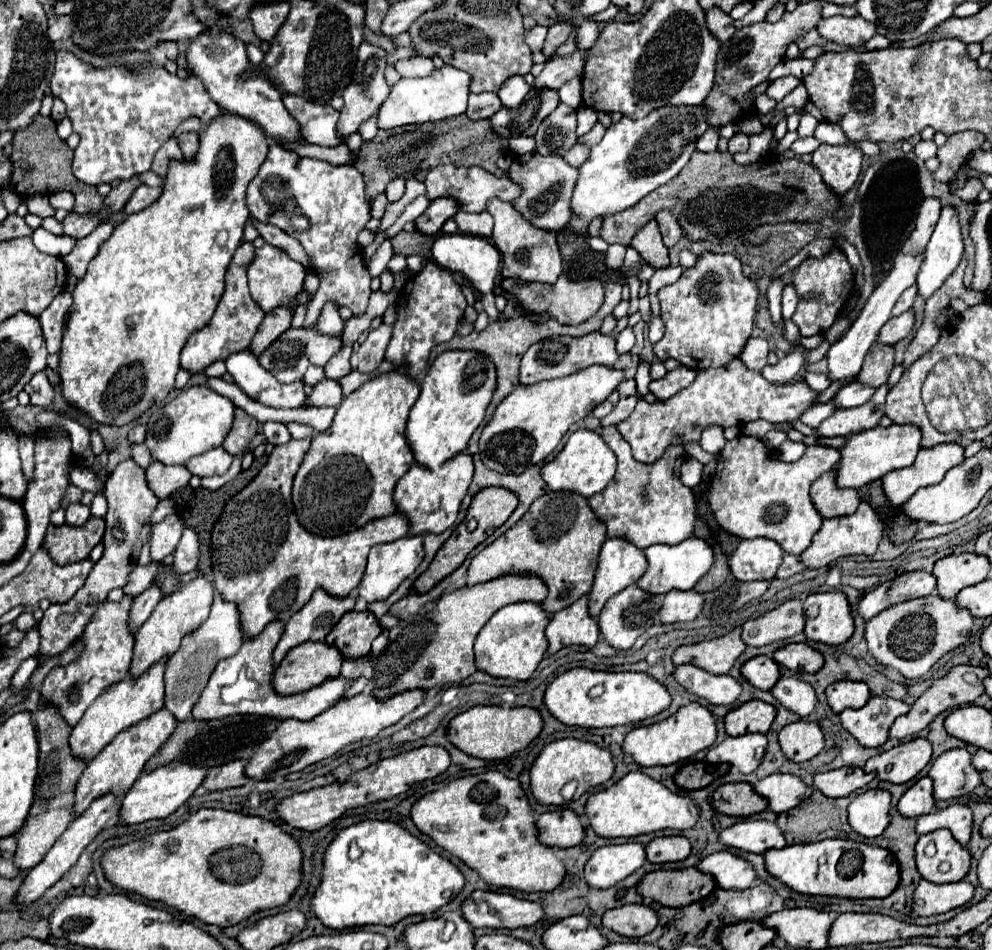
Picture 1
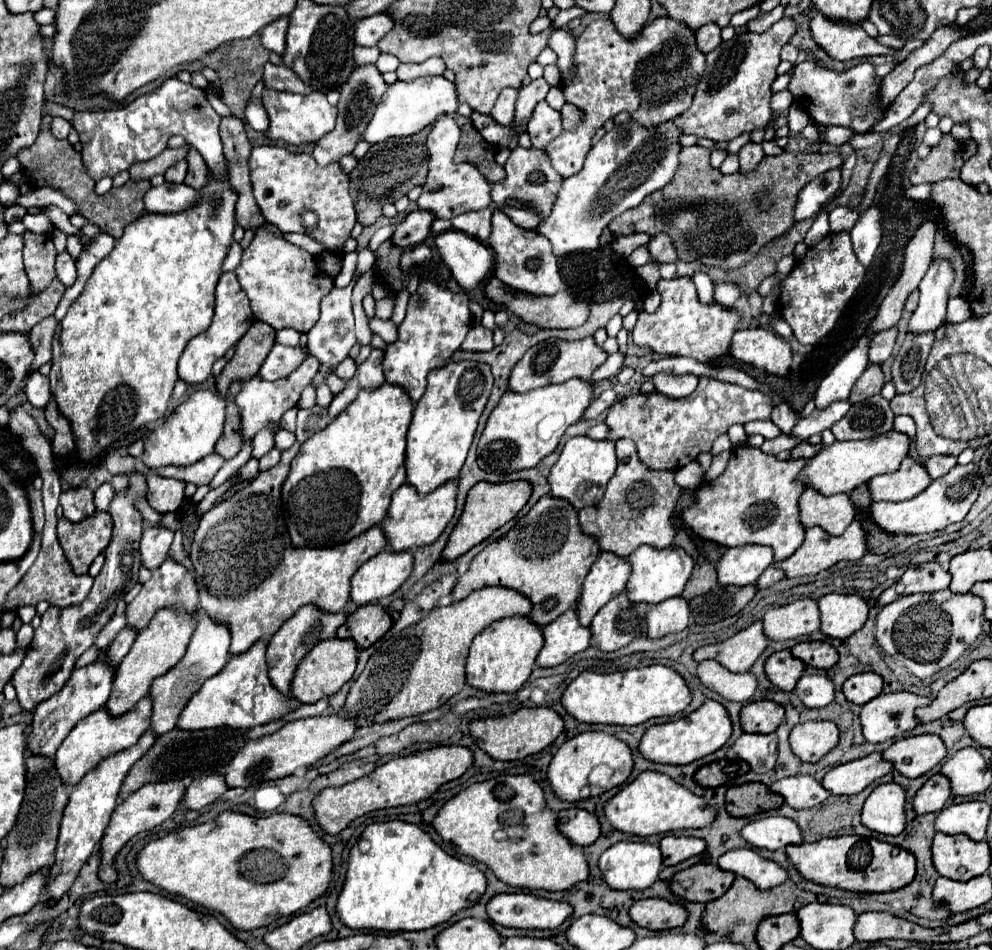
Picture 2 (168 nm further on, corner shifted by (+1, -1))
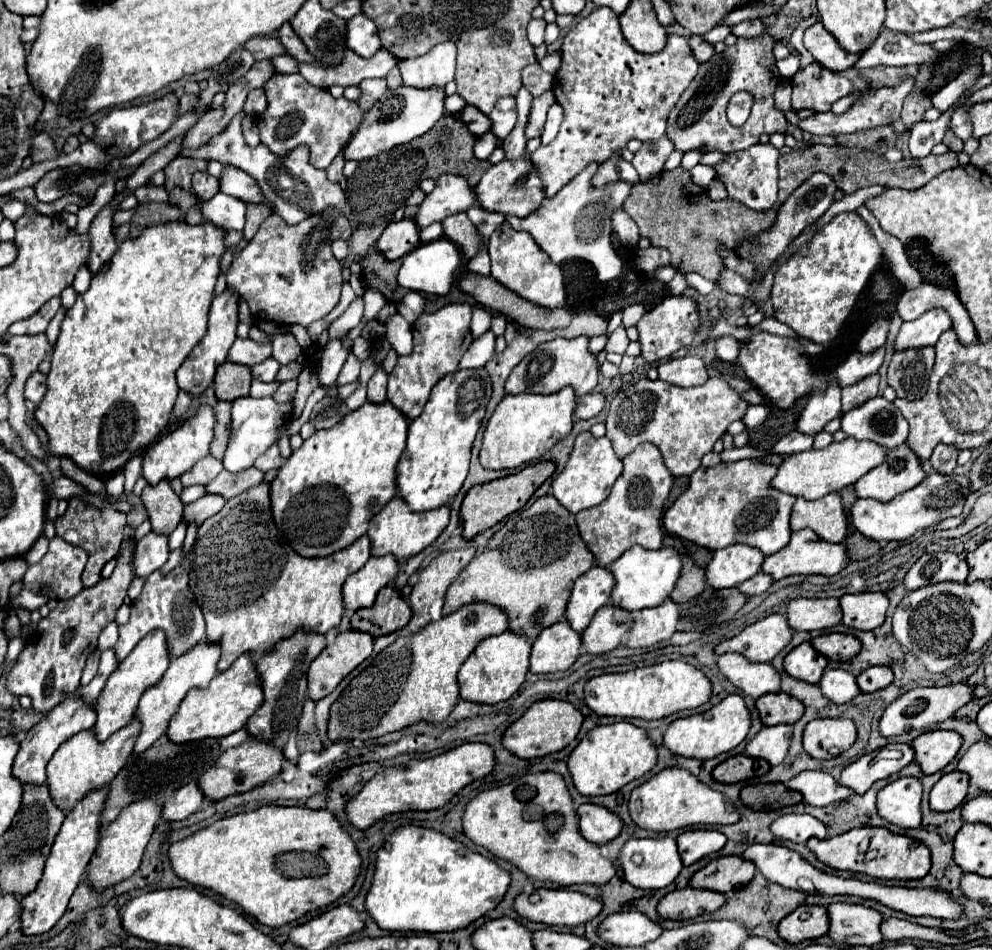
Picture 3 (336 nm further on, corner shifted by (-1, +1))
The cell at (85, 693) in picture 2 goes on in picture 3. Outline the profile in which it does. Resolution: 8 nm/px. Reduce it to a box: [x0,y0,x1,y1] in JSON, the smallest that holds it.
[12,694,96,786]

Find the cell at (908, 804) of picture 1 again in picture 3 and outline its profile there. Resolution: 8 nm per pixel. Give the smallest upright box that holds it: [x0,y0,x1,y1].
[930,772,970,812]

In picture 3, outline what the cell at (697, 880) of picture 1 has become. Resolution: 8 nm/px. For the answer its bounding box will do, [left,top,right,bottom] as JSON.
[690,856,756,892]

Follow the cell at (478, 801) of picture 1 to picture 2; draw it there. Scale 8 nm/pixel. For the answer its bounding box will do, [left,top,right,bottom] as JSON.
[432,776,590,890]

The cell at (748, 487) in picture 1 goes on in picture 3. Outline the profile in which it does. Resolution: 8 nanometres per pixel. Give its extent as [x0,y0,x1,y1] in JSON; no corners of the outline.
[664,460,796,554]

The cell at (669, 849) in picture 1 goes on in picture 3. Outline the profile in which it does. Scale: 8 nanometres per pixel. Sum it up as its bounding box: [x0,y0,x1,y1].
[678,830,726,866]

